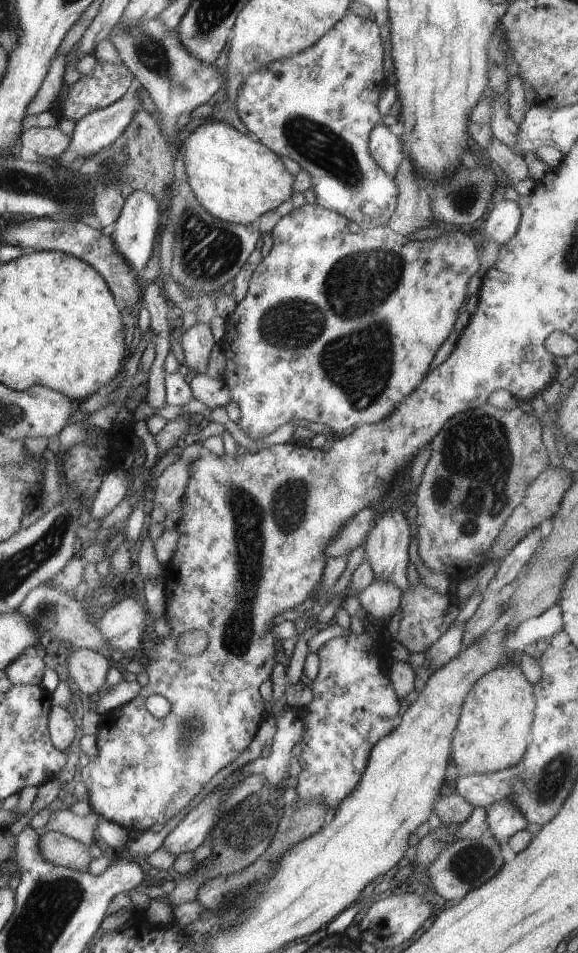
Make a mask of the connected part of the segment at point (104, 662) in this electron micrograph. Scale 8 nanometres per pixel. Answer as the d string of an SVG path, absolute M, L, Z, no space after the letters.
M78 647L68 654L64 666L68 668L74 687L86 694L88 699L93 699L105 688L111 660L111 657L102 652Z

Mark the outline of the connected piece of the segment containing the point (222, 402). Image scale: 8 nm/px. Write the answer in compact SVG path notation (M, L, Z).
M207 374L187 376L192 396L204 402L212 411L214 408L226 406L231 401L231 390L221 378L213 379Z

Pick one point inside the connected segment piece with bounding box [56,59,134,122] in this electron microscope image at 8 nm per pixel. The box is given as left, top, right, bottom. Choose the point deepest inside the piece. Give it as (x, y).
(109, 82)

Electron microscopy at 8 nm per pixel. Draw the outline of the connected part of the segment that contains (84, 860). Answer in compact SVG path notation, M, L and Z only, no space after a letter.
M56 831L45 832L40 836L39 849L48 862L81 873L88 872L93 859L89 847Z

